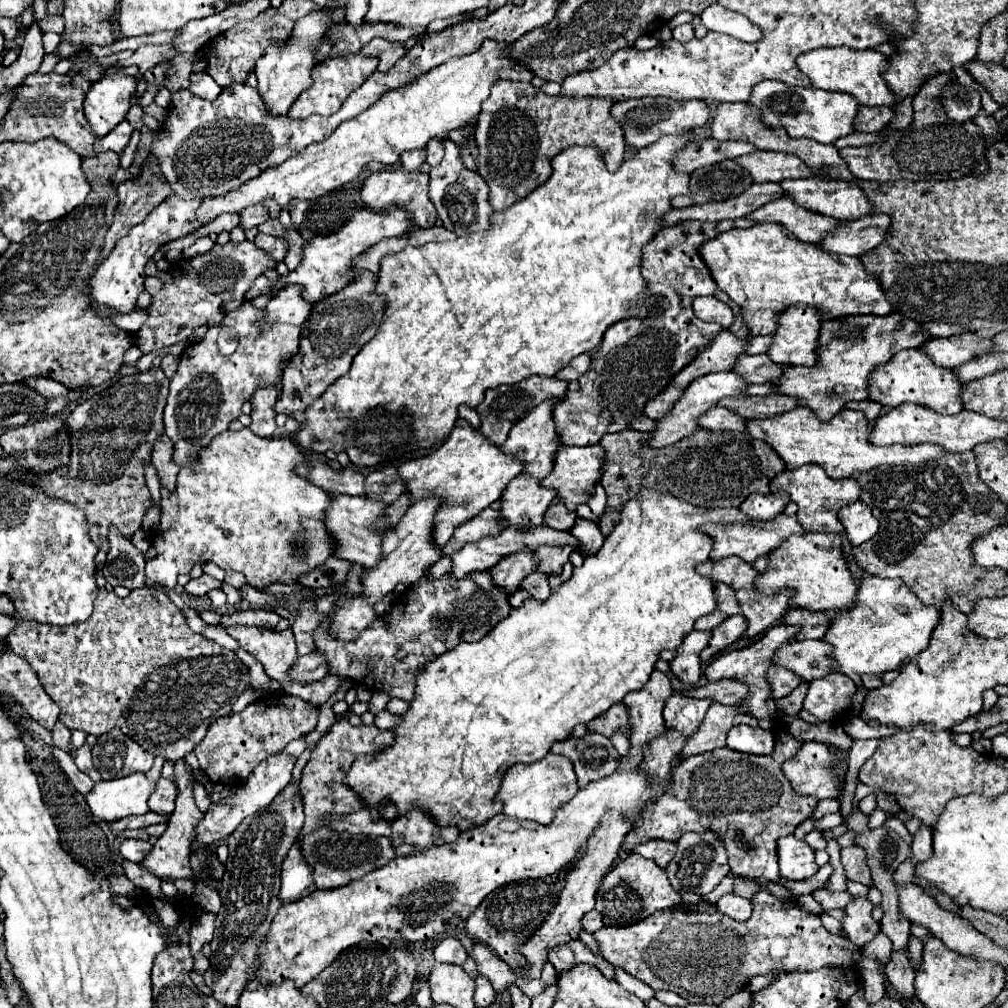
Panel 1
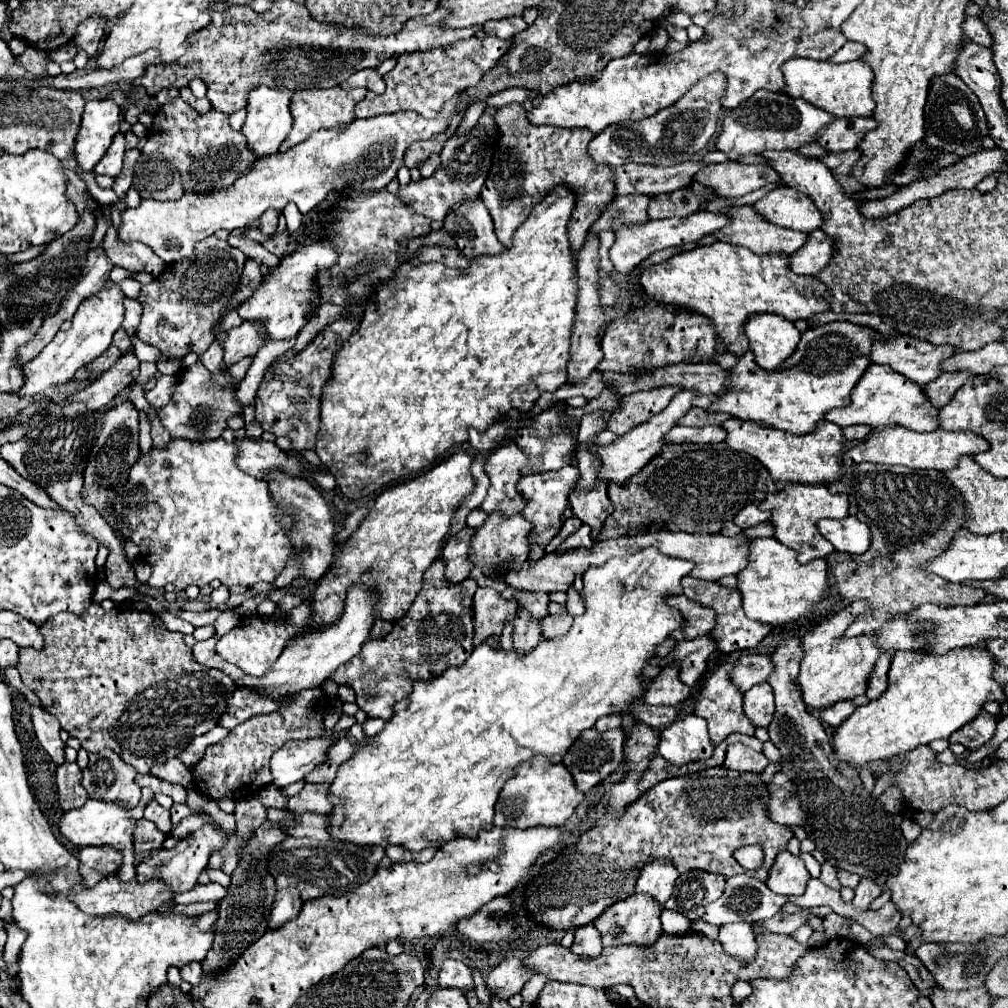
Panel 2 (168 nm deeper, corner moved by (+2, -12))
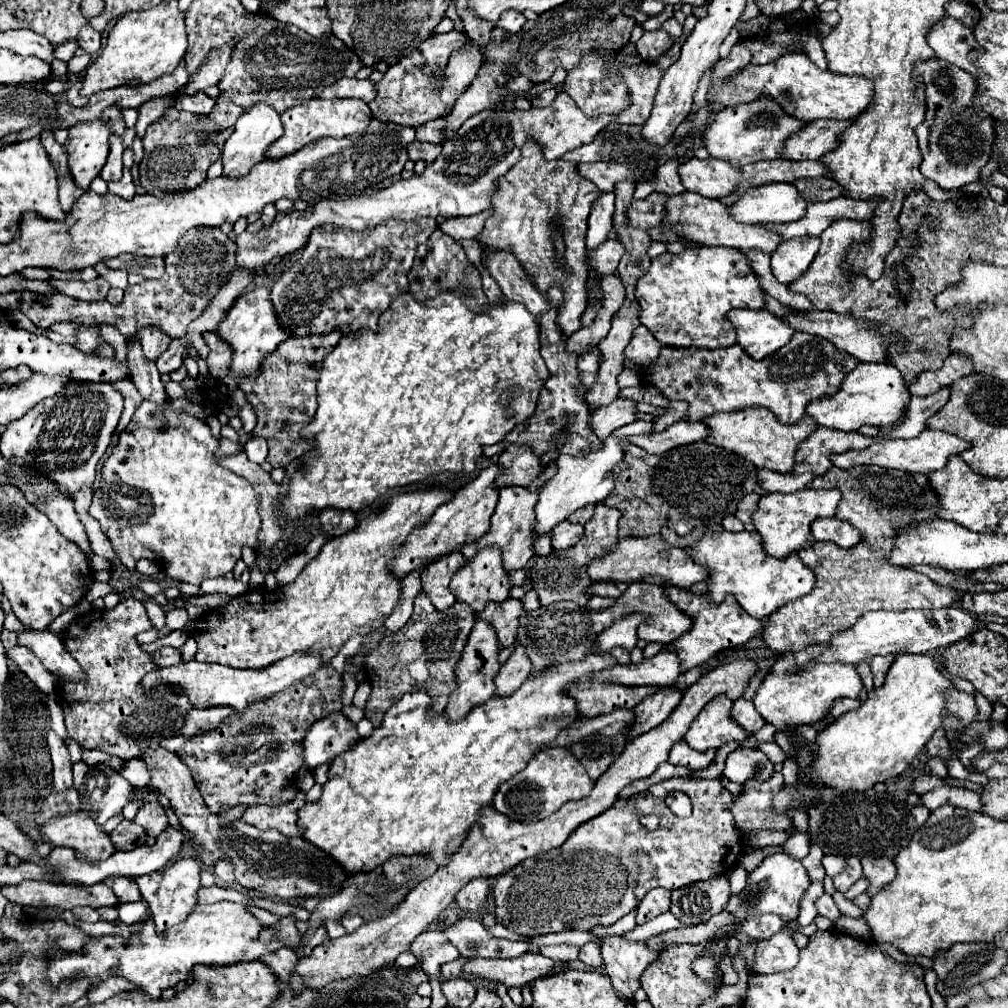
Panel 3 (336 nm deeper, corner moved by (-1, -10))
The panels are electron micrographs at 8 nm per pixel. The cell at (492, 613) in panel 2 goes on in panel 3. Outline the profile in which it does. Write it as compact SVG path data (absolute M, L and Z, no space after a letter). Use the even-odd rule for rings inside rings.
M476 619L476 625L468 637L464 651L462 651L462 659L458 661L458 667L456 667L456 683L458 685L452 691L448 705L444 709L448 719L462 721L462 717L466 717L474 707L486 703L486 699L490 699L494 695L494 677L500 669L496 649L498 649L498 643L496 643L494 629L488 623L484 623L482 619Z

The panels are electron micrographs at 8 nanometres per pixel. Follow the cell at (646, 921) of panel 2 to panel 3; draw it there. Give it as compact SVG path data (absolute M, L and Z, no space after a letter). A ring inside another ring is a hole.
M618 935L610 937L602 945L604 971L610 975L614 989L634 1003L634 993L640 989L640 975L656 955L646 943L630 943Z

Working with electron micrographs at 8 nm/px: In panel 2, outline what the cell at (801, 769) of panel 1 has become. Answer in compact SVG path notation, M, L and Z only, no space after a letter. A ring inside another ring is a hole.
M775 773L775 777L769 781L769 791L769 815L775 823L789 827L807 823L807 813L803 813L797 785L785 773Z

